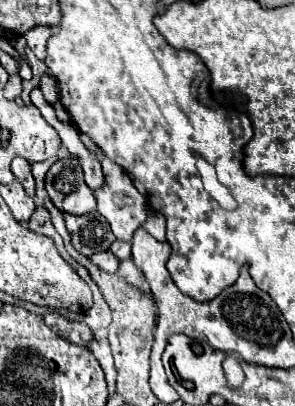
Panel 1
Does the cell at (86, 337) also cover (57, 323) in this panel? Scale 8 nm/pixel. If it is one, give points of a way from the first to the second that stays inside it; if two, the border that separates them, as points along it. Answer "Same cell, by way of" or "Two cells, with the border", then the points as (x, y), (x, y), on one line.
Same cell, by way of (86, 333)

